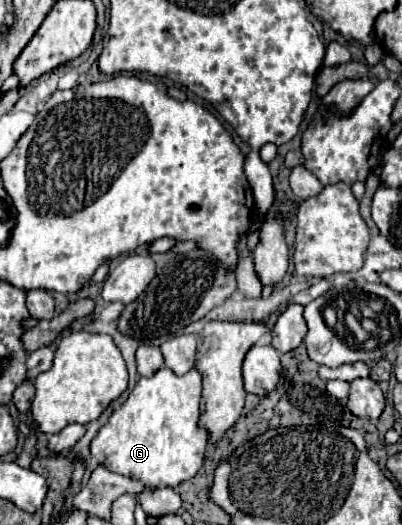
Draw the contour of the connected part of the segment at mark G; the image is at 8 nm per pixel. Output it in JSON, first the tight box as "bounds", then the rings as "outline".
{"bounds":[90,368,208,490],"outline":[[[160,368],[152,378],[140,378],[128,400],[110,416],[110,420],[100,428],[96,438],[92,440],[90,454],[96,464],[102,464],[106,470],[140,480],[146,490],[178,486],[196,476],[200,466],[204,464],[204,452],[208,444],[208,432],[198,426],[200,416],[200,392],[202,392],[202,376],[198,370],[190,370],[184,376],[176,376],[168,368]]]}

